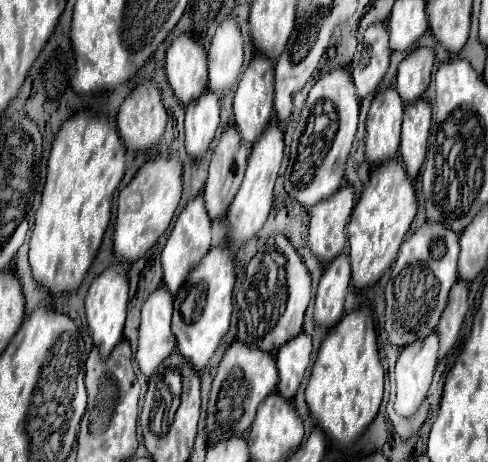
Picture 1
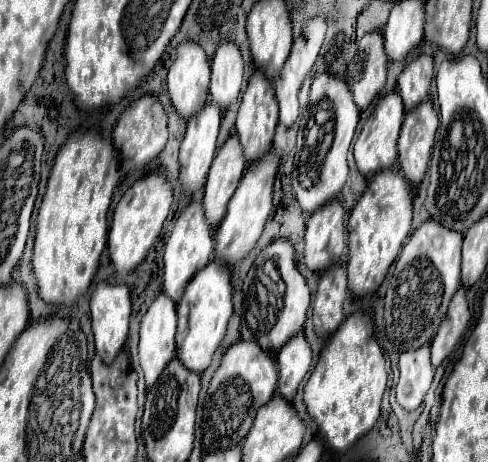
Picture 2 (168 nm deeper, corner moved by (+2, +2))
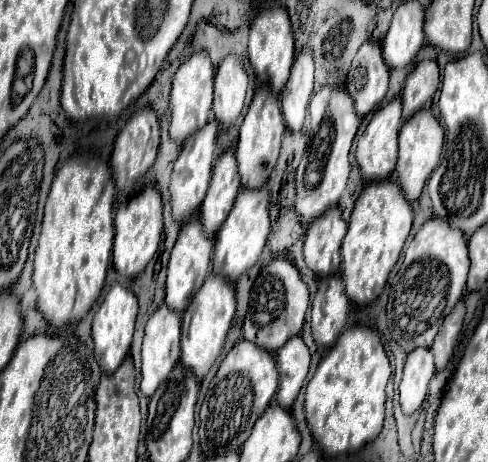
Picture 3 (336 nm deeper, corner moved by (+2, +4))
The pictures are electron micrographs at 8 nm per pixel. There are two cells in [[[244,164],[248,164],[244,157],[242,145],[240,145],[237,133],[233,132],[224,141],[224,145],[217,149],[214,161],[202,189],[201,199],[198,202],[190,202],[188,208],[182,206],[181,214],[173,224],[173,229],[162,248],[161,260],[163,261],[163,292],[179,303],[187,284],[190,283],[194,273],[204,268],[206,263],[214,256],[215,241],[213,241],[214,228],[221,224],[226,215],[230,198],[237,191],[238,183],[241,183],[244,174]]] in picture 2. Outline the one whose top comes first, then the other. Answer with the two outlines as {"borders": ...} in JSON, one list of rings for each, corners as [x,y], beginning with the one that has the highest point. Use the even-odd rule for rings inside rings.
{"borders":[[[[233,132],[224,141],[224,145],[217,149],[214,161],[206,178],[201,196],[205,208],[206,220],[217,228],[226,215],[230,198],[237,191],[244,174],[244,164],[248,164],[244,157],[237,133]]],[[[203,201],[190,202],[188,208],[182,206],[181,214],[173,224],[173,229],[162,248],[161,260],[163,261],[163,292],[179,303],[187,284],[190,283],[194,273],[204,268],[206,263],[214,256],[215,241],[213,241],[214,227],[206,220]]]]}

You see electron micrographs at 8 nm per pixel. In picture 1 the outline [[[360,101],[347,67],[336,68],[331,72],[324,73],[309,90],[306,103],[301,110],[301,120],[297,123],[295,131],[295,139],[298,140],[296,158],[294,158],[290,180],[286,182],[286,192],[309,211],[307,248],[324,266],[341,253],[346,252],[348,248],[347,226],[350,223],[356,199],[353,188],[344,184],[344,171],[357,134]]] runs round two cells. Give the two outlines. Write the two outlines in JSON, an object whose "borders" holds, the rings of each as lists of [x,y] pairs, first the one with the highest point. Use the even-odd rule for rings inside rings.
{"borders":[[[[347,67],[336,68],[331,72],[324,73],[309,90],[306,103],[301,110],[301,120],[297,123],[295,131],[295,139],[298,140],[296,158],[294,158],[290,180],[286,182],[287,194],[296,199],[307,210],[311,209],[317,202],[332,197],[344,185],[345,165],[357,134],[360,101]]],[[[343,185],[330,198],[309,209],[307,248],[322,265],[328,265],[341,253],[346,252],[347,226],[356,203],[354,190]]]]}

